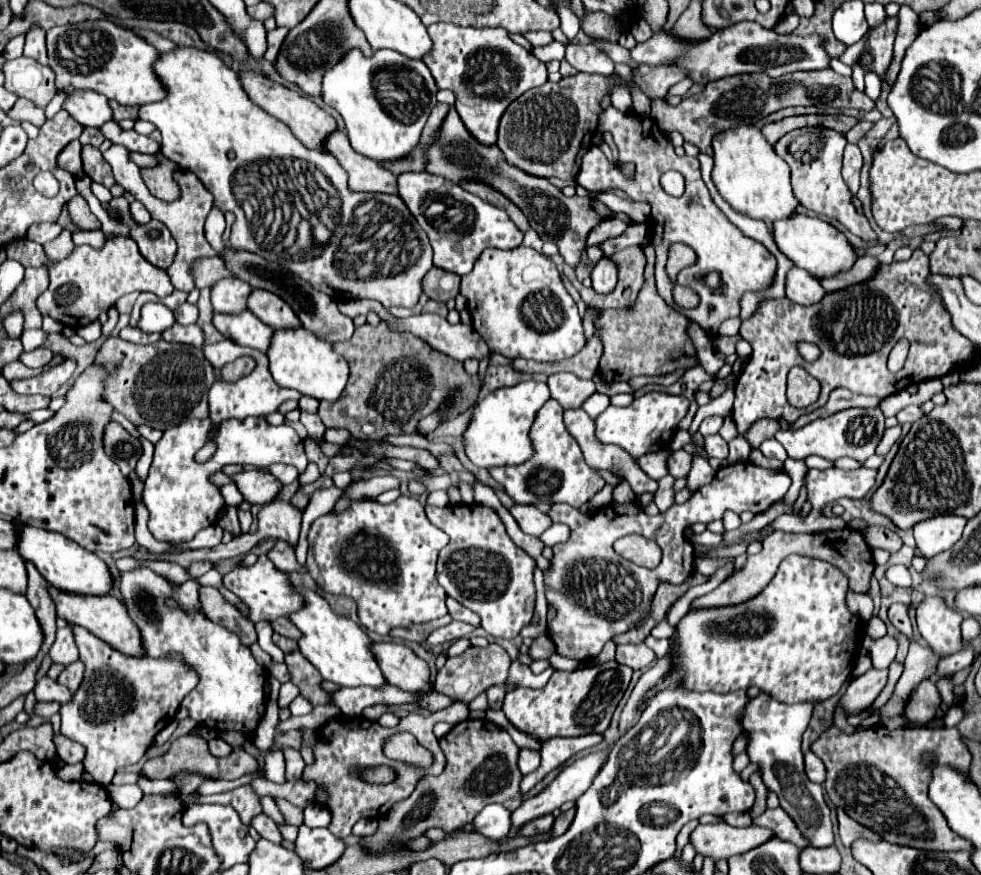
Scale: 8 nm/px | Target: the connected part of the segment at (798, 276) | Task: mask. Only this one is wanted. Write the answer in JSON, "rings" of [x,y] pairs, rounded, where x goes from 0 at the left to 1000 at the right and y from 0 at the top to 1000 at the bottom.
{"rings":[[[808,304],[802,313],[802,341],[810,347],[833,347],[843,334],[825,311]]]}

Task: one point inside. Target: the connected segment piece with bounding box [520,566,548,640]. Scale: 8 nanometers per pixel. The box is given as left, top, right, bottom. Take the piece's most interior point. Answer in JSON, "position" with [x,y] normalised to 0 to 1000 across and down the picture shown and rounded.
{"position":[547,718]}

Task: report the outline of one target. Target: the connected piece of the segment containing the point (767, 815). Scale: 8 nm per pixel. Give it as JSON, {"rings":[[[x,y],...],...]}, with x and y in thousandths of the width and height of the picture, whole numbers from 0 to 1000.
{"rings":[[[788,923],[788,926],[780,926],[774,935],[768,937],[768,942],[772,944],[782,944],[790,951],[790,955],[794,955],[796,960],[802,960],[806,965],[810,965],[812,969],[823,969],[827,962],[819,960],[819,951],[814,951],[814,946],[810,946],[806,933],[802,933],[802,928],[798,928],[798,923]]]}

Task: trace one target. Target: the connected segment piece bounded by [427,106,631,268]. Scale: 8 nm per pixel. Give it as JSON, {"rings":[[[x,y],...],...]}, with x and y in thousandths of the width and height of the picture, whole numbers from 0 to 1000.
{"rings":[[[460,121],[460,128],[456,128],[456,137],[452,137],[450,149],[448,149],[448,160],[435,169],[435,194],[443,201],[452,201],[464,210],[470,210],[474,206],[486,206],[492,208],[505,217],[509,217],[513,224],[517,224],[535,247],[539,249],[541,261],[551,270],[556,277],[566,277],[570,281],[570,290],[576,295],[576,299],[584,306],[590,299],[592,286],[596,283],[596,272],[604,258],[609,258],[613,251],[619,249],[631,249],[637,256],[643,254],[643,249],[635,242],[625,242],[621,240],[613,229],[609,226],[592,226],[592,224],[582,224],[578,226],[570,215],[566,215],[558,203],[551,201],[541,201],[523,187],[519,187],[509,174],[509,167],[494,167],[488,165],[476,151],[474,142],[470,139],[466,126]]]}

